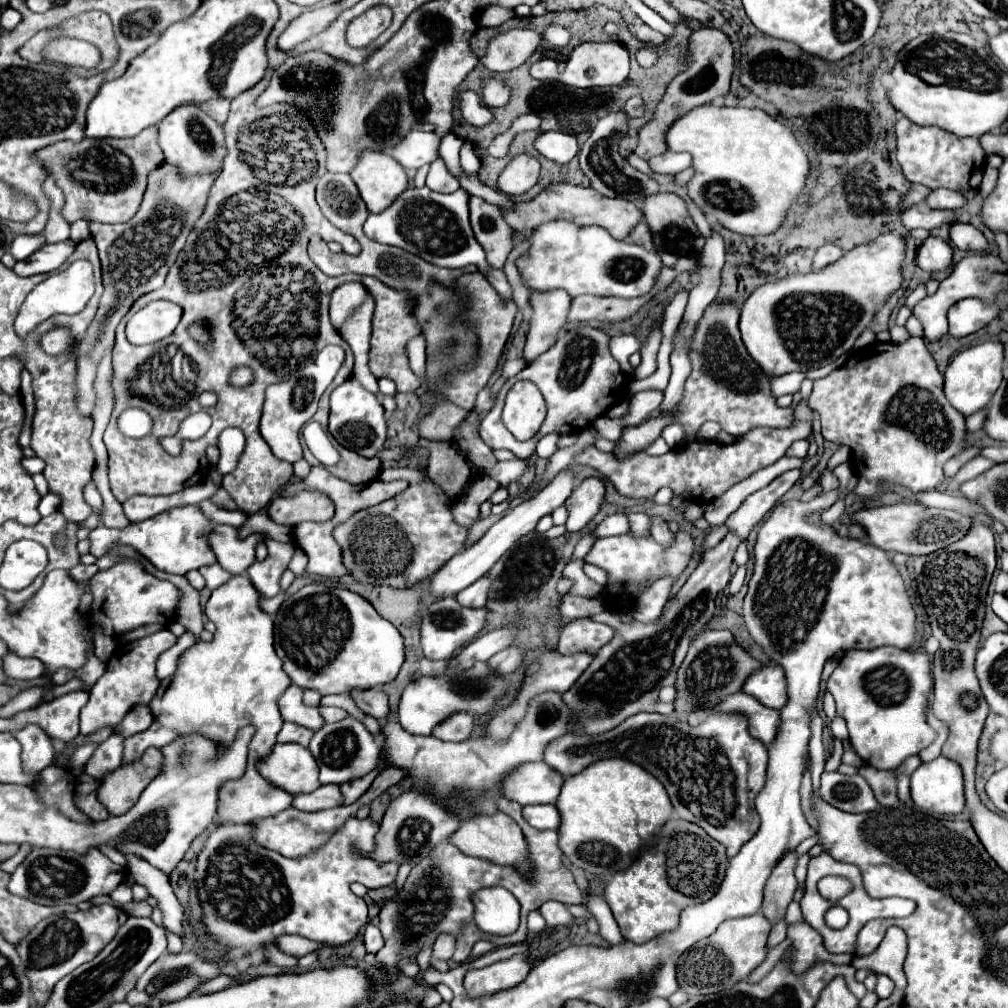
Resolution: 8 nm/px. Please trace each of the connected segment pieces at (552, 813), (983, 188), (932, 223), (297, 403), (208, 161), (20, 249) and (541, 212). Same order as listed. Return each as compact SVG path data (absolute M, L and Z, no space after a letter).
M553 804L525 806L523 816L537 830L557 830L561 826L561 814Z
M987 168L987 170L985 170L985 176L983 176L983 182L981 182L981 186L979 186L979 192L981 192L983 196L989 196L991 190L995 188L995 182L997 182L997 170L995 170L995 168Z
M927 204L907 208L901 218L909 230L913 230L913 228L935 230L935 228L951 226L957 222L957 214L953 210L933 210Z
M325 346L319 352L319 356L313 360L313 364L307 366L295 380L285 380L265 390L265 404L261 414L261 436L279 460L293 464L303 458L299 430L315 414L321 394L327 390L327 386L333 382L333 376L341 368L341 360L343 360L343 350L339 346Z
M181 106L175 108L165 120L161 120L159 128L159 146L165 152L165 162L175 166L181 176L207 174L217 172L223 166L223 158L227 156L223 124L209 118L199 106Z
M43 234L41 236L15 236L15 240L11 242L9 246L9 254L21 262L21 260L27 260L35 250L39 250L41 246L45 244L43 240Z
M551 184L539 196L535 196L531 202L519 204L517 210L513 210L513 212L507 212L507 210L503 210L503 212L515 230L523 230L523 228L535 230L537 226L541 226L549 220L561 218L561 220L575 222L577 226L601 226L601 228L609 230L609 234L617 240L625 240L629 236L629 232L639 222L645 220L641 208L635 202L621 200L621 198L607 198L607 196L601 196L593 188L583 188L583 186L573 186L573 184Z

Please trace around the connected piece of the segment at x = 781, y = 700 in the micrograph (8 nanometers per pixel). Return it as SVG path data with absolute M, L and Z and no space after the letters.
M761 666L749 676L741 688L745 694L755 696L761 704L781 710L785 706L785 674L779 666Z

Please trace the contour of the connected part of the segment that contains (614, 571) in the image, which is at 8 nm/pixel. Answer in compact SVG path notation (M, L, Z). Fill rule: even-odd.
M679 530L675 532L675 544L671 548L663 548L659 546L651 536L649 538L635 538L631 532L623 534L623 536L611 536L611 538L597 538L597 542L593 544L591 552L585 556L585 562L595 564L603 570L609 572L609 584L607 584L607 606L615 608L615 610L627 610L629 608L629 594L635 588L635 584L643 582L643 580L659 580L667 574L671 574L673 578L679 578L679 574L685 570L689 558L693 554L693 538Z

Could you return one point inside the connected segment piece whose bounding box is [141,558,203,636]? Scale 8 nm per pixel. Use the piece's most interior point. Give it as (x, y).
(190, 613)

